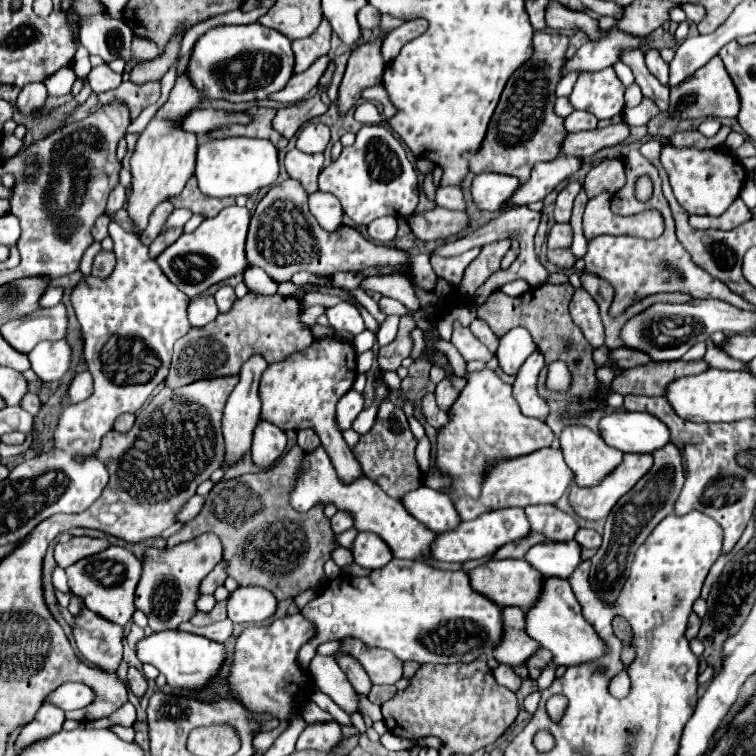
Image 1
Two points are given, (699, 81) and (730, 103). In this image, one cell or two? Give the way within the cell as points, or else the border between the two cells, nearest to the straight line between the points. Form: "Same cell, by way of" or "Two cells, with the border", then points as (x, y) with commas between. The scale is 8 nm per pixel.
Same cell, by way of (717, 90)

